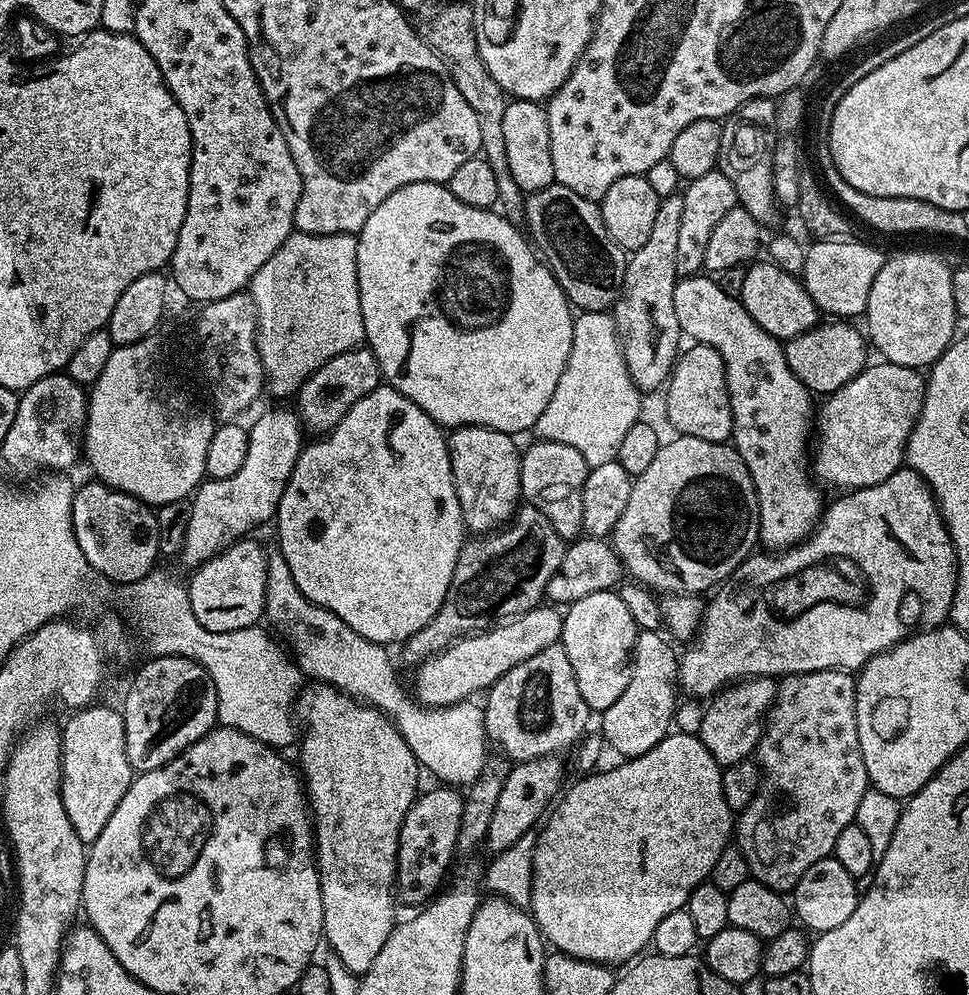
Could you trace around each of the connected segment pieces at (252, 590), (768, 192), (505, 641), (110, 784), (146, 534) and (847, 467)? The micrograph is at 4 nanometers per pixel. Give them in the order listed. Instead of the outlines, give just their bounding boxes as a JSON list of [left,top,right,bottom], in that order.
[[186,538,268,632],[719,98,778,226],[415,606,564,708],[60,702,134,846],[72,479,160,586],[814,362,926,490]]

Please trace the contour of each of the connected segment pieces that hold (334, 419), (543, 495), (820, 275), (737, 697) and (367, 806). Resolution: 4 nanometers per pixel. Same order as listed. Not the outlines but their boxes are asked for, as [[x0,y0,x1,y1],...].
[[298,346,382,434],[520,439,589,542],[802,238,886,318],[698,676,778,766],[294,682,422,974]]

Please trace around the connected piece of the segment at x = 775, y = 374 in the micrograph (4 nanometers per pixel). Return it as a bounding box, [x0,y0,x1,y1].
[674,274,826,550]

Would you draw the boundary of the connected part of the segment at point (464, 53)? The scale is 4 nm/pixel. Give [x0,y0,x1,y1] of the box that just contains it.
[422,4,526,222]

